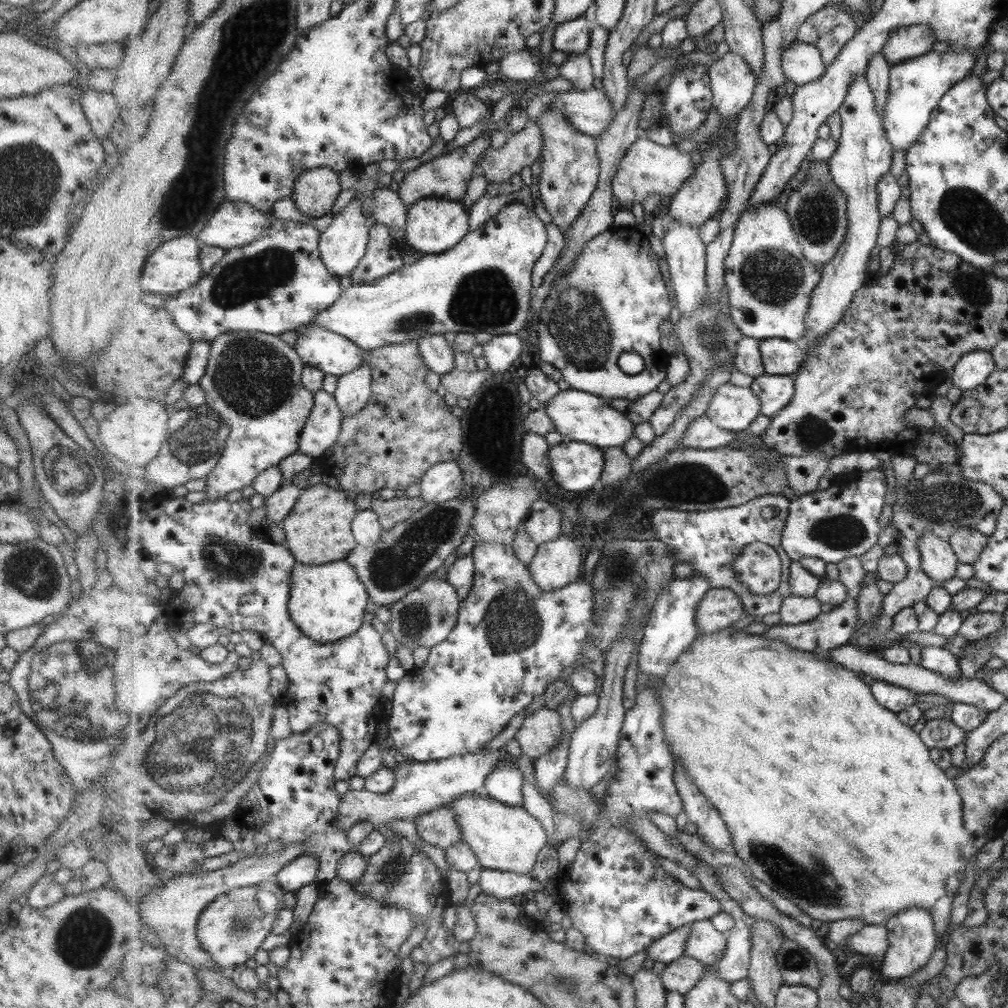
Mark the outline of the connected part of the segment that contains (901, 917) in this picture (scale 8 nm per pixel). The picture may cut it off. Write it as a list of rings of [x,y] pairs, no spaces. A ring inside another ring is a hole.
[[[909,907],[907,911],[901,911],[899,915],[889,919],[890,950],[882,965],[885,979],[901,980],[904,976],[911,976],[913,972],[921,970],[929,958],[933,956],[936,944],[933,915],[923,907]],[[901,928],[901,930],[899,930]]]

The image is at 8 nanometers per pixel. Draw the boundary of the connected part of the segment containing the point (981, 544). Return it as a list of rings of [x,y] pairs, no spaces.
[[[961,527],[953,531],[947,542],[960,563],[973,565],[984,551],[988,538],[977,530]]]

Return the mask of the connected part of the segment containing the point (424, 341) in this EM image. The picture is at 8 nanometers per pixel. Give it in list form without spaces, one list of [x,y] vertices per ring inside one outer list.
[[[428,334],[418,340],[421,354],[433,372],[442,376],[456,368],[456,351],[444,334]]]

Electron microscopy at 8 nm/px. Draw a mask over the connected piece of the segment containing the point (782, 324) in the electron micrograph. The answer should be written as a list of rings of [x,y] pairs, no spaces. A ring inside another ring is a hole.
[[[774,202],[754,207],[749,205],[736,224],[732,247],[725,259],[726,287],[729,289],[731,316],[746,336],[759,341],[785,339],[795,343],[806,338],[807,316],[812,305],[812,294],[822,279],[822,267],[817,268],[805,255],[786,207]]]

